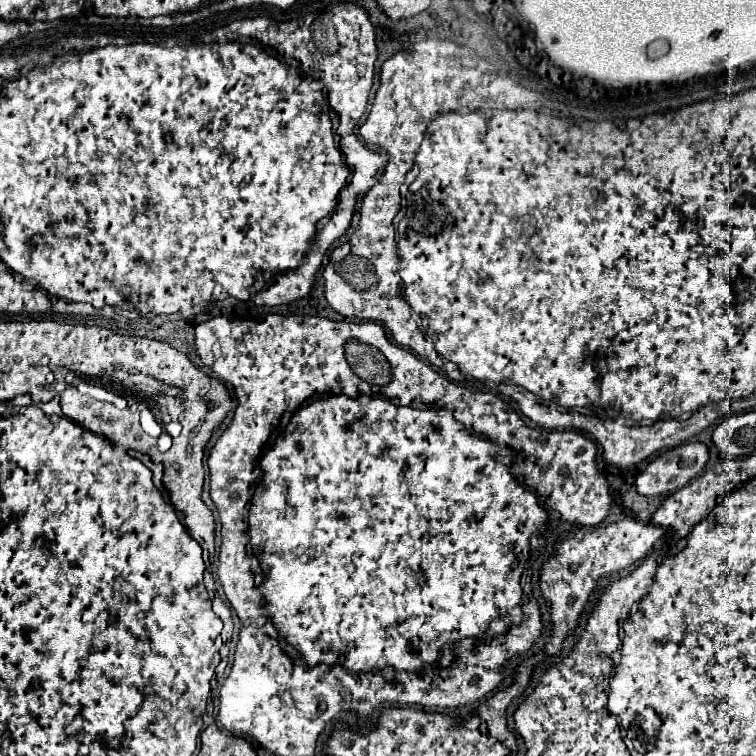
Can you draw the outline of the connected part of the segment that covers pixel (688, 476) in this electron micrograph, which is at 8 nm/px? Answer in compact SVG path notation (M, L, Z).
M687 442L687 444L681 444L677 448L671 448L667 452L663 452L661 456L657 456L653 462L649 462L649 466L637 476L637 492L643 494L643 496L665 496L665 494L671 494L679 488L683 488L689 480L697 478L705 464L709 460L709 450L703 442Z

